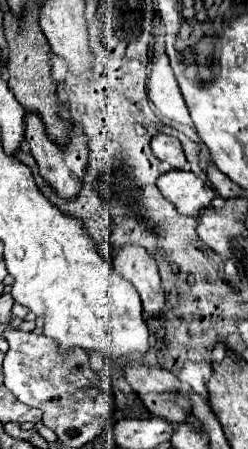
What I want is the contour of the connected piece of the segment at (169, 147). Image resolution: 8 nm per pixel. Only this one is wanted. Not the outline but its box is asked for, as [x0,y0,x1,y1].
[150,132,186,168]

